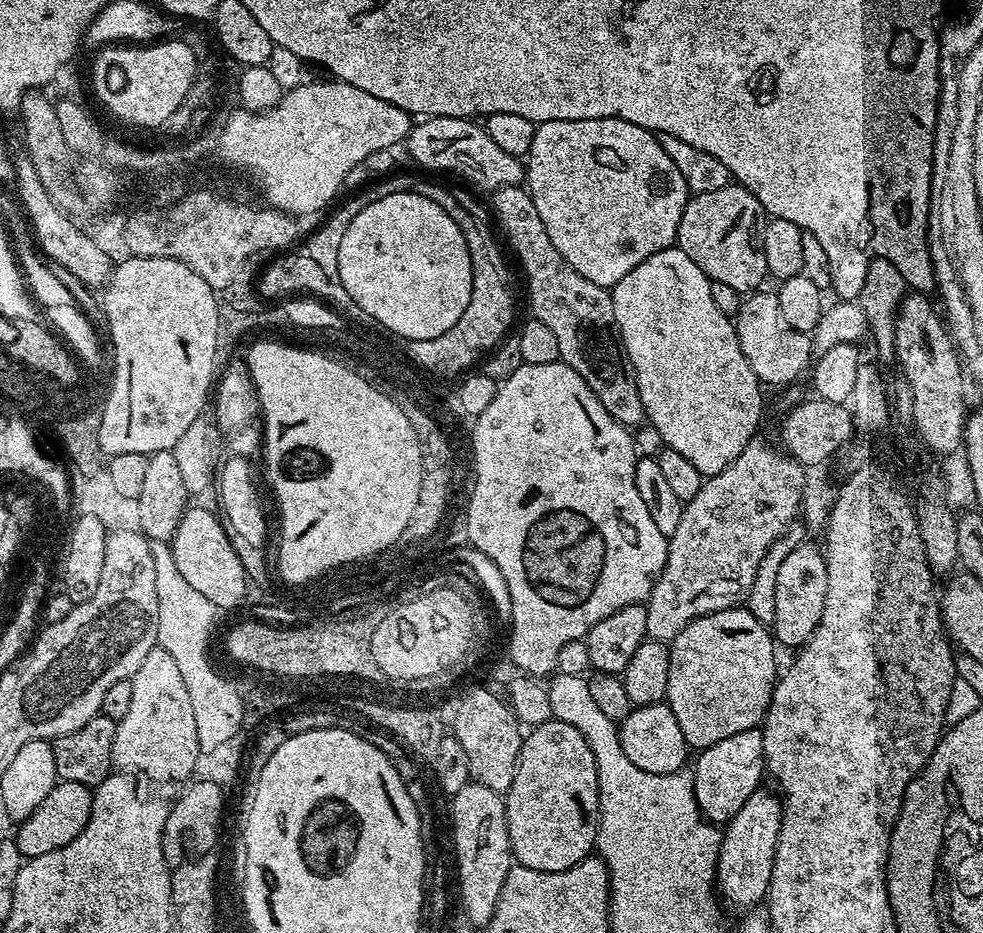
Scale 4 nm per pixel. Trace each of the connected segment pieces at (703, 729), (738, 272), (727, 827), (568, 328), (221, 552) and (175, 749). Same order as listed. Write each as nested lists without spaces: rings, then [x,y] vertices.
[[[744,606],[694,618],[694,622],[670,641],[670,682],[666,703],[674,718],[678,718],[678,727],[682,729],[682,738],[686,738],[689,749],[703,750],[714,746],[714,742],[722,742],[722,738],[757,727],[767,717],[768,703],[778,679],[776,652],[778,648],[771,631]]]
[[[735,182],[722,186],[722,190],[689,195],[682,210],[682,218],[678,222],[675,247],[681,248],[690,258],[690,262],[694,262],[694,266],[698,266],[698,270],[702,270],[702,274],[706,274],[712,282],[729,284],[733,290],[738,290],[742,294],[753,293],[763,285],[760,284],[763,280],[769,279],[766,254],[757,244],[760,216],[762,217],[762,209],[758,198],[754,198],[750,190]]]
[[[767,787],[756,789],[742,805],[742,810],[723,825],[720,838],[720,854],[716,863],[718,892],[736,908],[752,910],[756,903],[768,894],[770,878],[774,870],[774,858],[778,846],[778,834],[782,822],[782,800],[775,791],[767,792]]]
[[[506,186],[491,193],[492,212],[496,215],[495,227],[500,227],[499,235],[512,247],[520,268],[524,271],[524,280],[528,283],[528,304],[532,307],[531,315],[537,320],[546,322],[558,341],[560,360],[572,367],[584,379],[586,386],[594,390],[598,402],[618,423],[629,430],[636,430],[646,417],[642,406],[642,394],[638,394],[638,382],[634,366],[624,352],[620,342],[620,331],[616,328],[614,302],[609,289],[582,278],[554,250],[546,226],[542,226],[542,217],[534,207],[534,198],[527,187]]]
[[[189,507],[170,541],[170,551],[182,578],[186,578],[198,594],[210,598],[216,609],[224,610],[245,603],[250,581],[242,570],[242,562],[238,562],[238,554],[234,554],[234,546],[230,546],[226,538],[221,517],[217,516],[204,508]]]
[[[152,648],[132,675],[131,682],[134,694],[126,718],[119,720],[116,726],[113,765],[128,774],[145,772],[152,780],[187,781],[202,759],[202,753],[190,694],[186,694],[186,682],[182,682],[174,658],[170,658],[165,648]]]

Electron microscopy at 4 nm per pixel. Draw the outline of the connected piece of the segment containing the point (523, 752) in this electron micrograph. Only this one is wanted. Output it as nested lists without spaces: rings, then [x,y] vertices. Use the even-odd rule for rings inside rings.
[[[551,718],[533,727],[523,737],[520,746],[520,757],[516,763],[514,782],[510,782],[510,790],[504,796],[504,809],[506,810],[506,822],[510,834],[510,846],[512,847],[513,861],[522,866],[530,866],[530,870],[542,870],[543,872],[561,872],[578,866],[583,860],[593,855],[596,846],[596,834],[600,831],[600,787],[598,786],[598,770],[594,762],[594,754],[586,742],[586,738],[580,733],[579,727],[571,719],[557,720]]]

